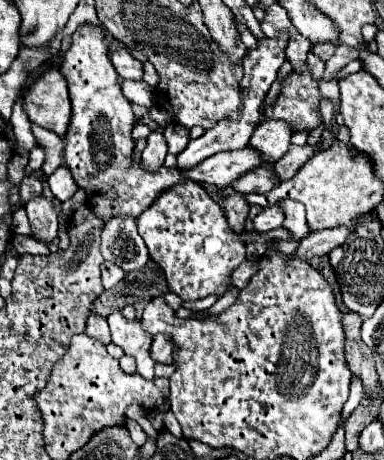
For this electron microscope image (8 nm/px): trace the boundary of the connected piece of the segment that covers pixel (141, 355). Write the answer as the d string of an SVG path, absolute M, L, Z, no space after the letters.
M112 311L108 315L108 323L112 331L112 343L122 347L126 355L136 359L138 373L144 379L154 379L154 361L150 357L152 337L144 333L138 321L126 321L120 311Z

